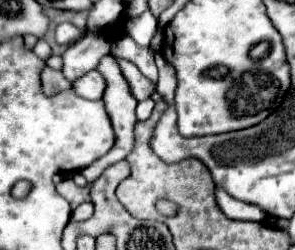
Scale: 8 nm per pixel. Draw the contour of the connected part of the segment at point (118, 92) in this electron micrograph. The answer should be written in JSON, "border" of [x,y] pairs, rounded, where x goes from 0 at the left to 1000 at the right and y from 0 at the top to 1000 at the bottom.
{"border":[[[383,224],[342,232],[329,280],[349,296],[356,336],[363,336],[363,344],[356,344],[356,368],[349,368],[349,416],[356,416],[356,440],[363,440],[369,480],[376,480],[376,496],[383,496],[390,584],[383,584],[342,640],[329,640],[329,648],[315,648],[308,664],[295,664],[295,672],[275,680],[275,696],[295,712],[295,728],[322,728],[363,664],[376,664],[376,656],[417,640],[417,632],[444,608],[444,592],[451,592],[451,504],[458,504],[458,488],[464,488],[464,472],[458,472],[458,424],[464,424],[464,400],[444,384],[444,368],[437,368],[437,336],[431,336],[431,320],[417,312],[417,296],[410,296],[410,280],[403,280],[390,232],[383,232]]]}

